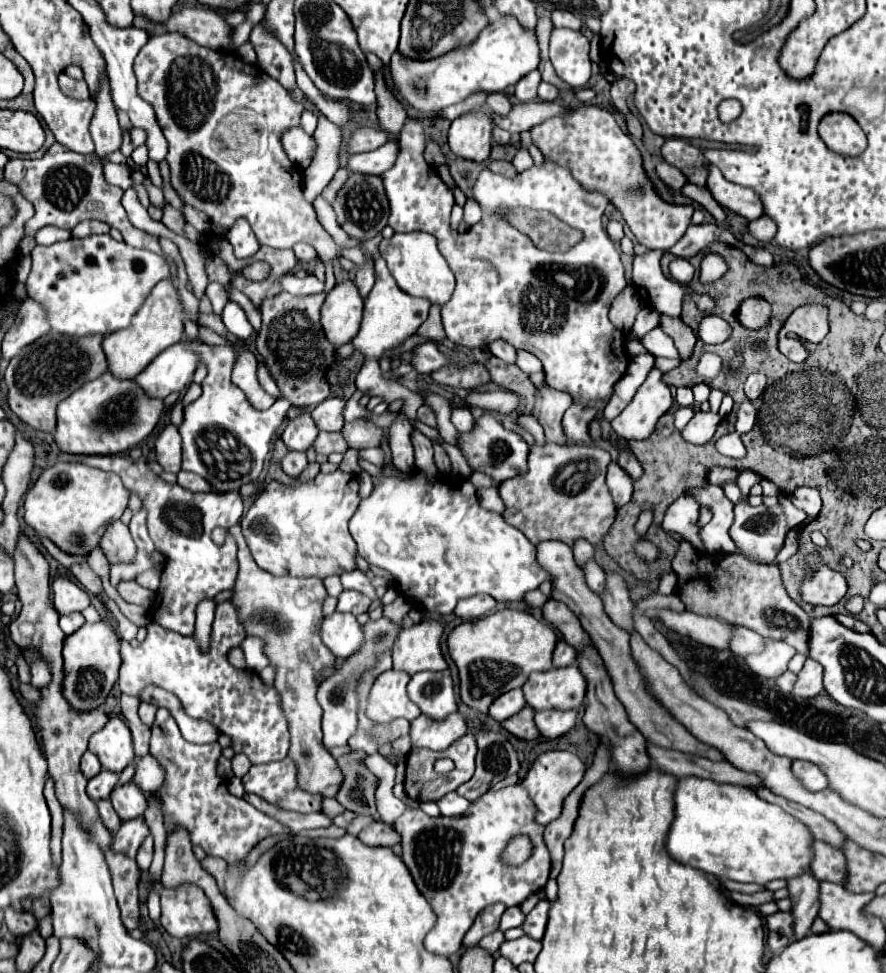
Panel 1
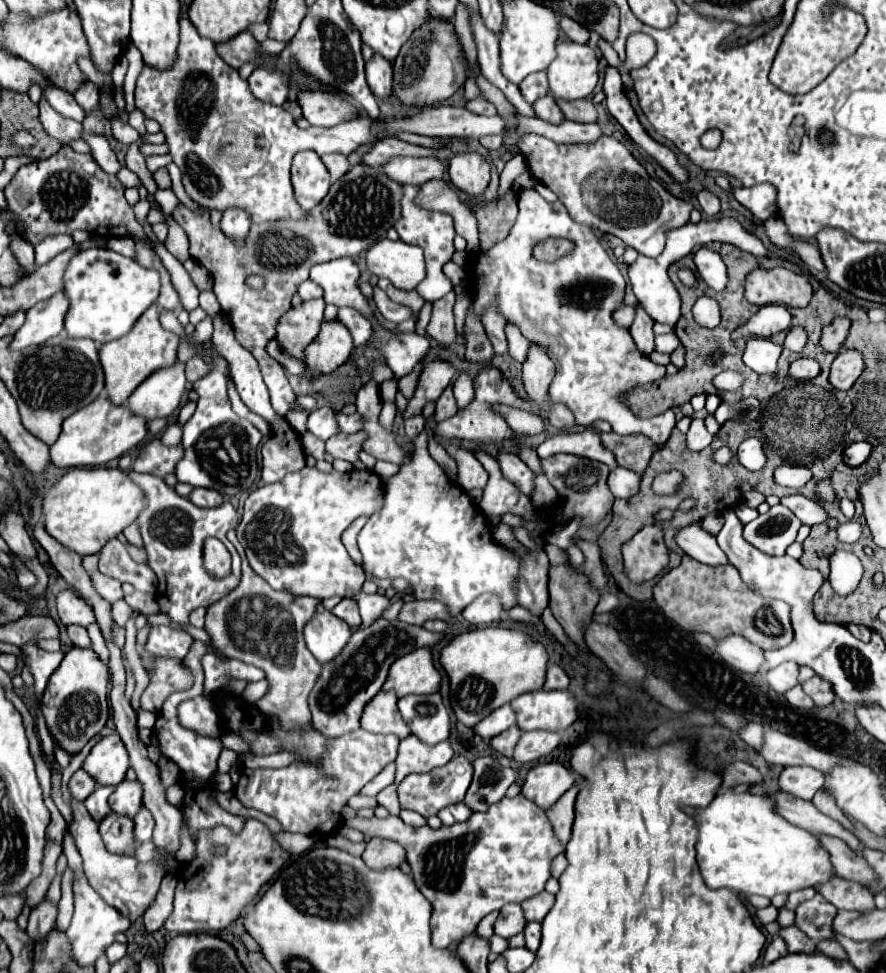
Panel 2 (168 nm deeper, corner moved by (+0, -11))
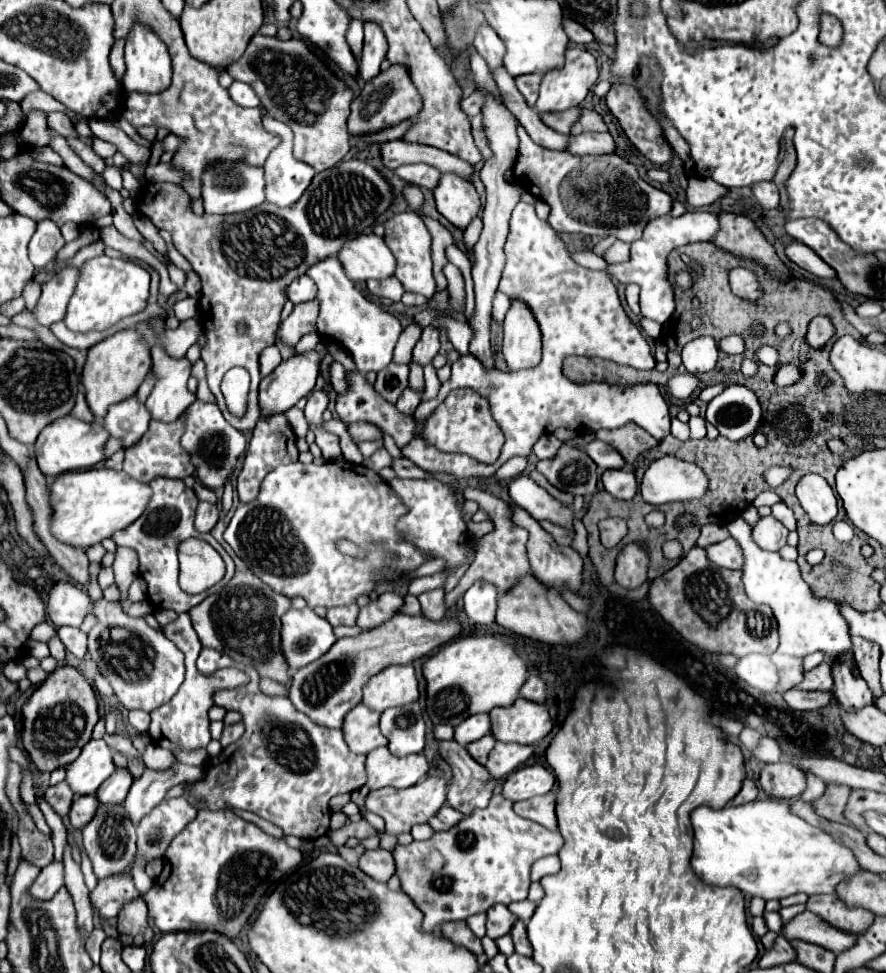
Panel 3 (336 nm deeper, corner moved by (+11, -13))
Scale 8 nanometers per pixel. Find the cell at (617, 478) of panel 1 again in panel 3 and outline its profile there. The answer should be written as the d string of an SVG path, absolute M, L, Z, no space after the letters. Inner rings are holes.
M608 469L602 475L604 489L616 499L632 499L636 495L636 477L630 469Z

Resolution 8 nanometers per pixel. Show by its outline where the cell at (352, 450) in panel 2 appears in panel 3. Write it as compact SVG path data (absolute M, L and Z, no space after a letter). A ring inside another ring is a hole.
M350 423L348 431L356 443L366 441L366 439L370 439L370 441L382 439L382 431L378 427L372 427L372 423Z

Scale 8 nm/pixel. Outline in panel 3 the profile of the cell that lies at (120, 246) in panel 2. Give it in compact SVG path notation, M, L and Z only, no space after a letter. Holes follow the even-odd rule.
M160 345L152 349L152 361L158 373L158 383L152 389L146 407L152 419L158 421L176 421L194 401L196 395L186 389L192 363L182 359L170 359Z

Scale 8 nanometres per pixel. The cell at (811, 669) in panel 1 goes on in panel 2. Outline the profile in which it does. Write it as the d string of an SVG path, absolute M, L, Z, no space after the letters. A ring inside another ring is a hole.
M813 675L811 679L807 679L803 683L803 691L815 701L817 707L827 707L835 699L835 695L831 691L831 685L827 681L823 681L821 677L817 677L817 675Z

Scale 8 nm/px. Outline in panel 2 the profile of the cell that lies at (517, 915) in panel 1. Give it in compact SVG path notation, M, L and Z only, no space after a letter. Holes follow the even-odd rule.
M505 905L499 913L499 919L495 921L495 933L503 939L509 939L525 929L525 917L519 905Z

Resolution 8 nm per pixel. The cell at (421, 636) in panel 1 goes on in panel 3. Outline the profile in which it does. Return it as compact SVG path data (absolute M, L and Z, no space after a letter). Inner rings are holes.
M392 665L374 675L362 689L362 703L378 713L414 703L418 699L418 679L412 665Z

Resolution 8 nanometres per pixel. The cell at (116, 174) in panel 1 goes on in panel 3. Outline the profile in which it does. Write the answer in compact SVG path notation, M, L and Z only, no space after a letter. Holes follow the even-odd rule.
M46 113L46 121L52 129L56 129L62 137L76 137L76 131L70 123L70 119L66 117L66 113Z

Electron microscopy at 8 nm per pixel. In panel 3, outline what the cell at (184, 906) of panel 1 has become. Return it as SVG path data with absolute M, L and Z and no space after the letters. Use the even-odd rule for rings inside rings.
M198 811L196 819L176 835L164 855L164 863L170 865L170 875L158 877L142 899L148 907L148 917L162 933L216 931L234 939L256 911L258 901L276 887L276 879L282 879L290 869L296 869L300 861L302 853L298 849L288 847L284 839L264 833L260 827L236 817L232 811Z

